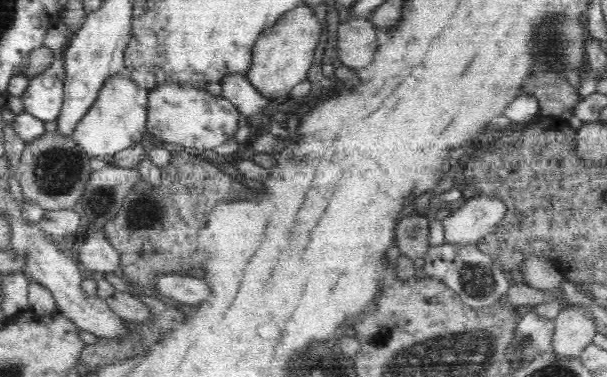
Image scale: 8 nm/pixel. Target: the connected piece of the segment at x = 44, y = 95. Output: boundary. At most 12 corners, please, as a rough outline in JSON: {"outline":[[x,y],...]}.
{"outline":[[64,58],[30,78],[20,95],[41,121],[61,113]]}

